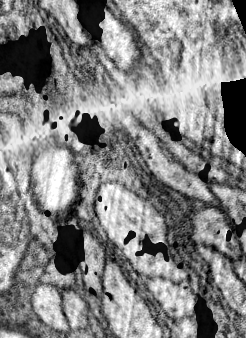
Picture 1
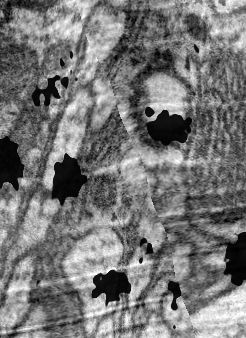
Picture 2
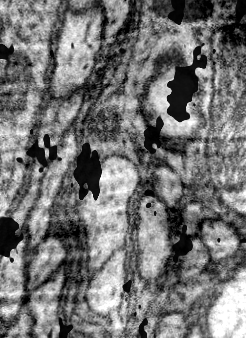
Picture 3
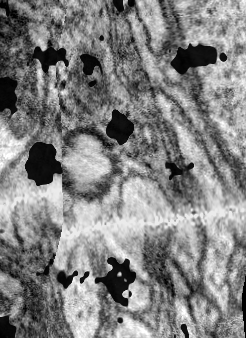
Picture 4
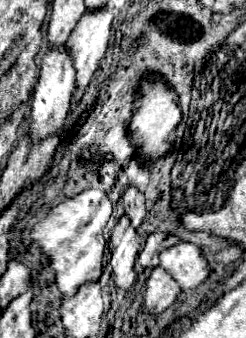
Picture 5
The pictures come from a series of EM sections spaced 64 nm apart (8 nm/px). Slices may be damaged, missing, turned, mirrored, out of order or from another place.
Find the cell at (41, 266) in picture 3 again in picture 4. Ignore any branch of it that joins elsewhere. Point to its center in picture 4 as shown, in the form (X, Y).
(186, 251)

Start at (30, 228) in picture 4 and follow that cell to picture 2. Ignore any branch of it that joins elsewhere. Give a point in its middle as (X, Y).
(155, 337)

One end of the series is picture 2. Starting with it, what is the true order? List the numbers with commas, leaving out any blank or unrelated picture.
2, 5, 3, 1, 4

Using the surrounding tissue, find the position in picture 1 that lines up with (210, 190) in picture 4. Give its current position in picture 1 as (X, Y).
(171, 175)

